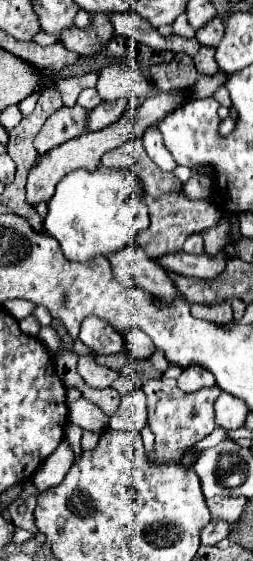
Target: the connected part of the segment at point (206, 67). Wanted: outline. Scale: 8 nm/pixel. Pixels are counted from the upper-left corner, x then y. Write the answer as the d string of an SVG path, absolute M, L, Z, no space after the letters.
M201 46L199 52L193 56L193 62L195 62L195 68L197 68L199 74L215 74L215 72L219 72L213 54L215 54L215 48Z

